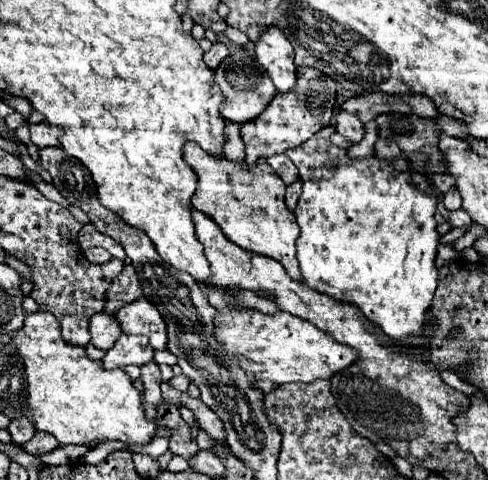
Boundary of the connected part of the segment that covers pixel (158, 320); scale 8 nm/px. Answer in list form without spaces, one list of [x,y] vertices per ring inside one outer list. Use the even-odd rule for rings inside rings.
[[[144,295],[118,309],[116,319],[122,325],[124,333],[146,335],[150,339],[150,347],[154,347],[154,350],[166,349],[166,323],[154,303],[150,303]]]

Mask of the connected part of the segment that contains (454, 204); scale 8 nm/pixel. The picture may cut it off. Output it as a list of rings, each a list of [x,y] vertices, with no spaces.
[[[450,189],[450,191],[444,195],[444,207],[446,207],[448,211],[456,211],[456,209],[462,207],[462,197],[458,195],[456,189]]]

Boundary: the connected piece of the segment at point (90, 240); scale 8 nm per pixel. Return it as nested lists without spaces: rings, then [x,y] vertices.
[[[84,225],[84,227],[80,229],[80,233],[78,233],[78,243],[80,243],[82,249],[88,249],[88,247],[92,247],[92,245],[96,245],[96,247],[104,247],[106,251],[110,251],[112,257],[126,259],[126,253],[124,253],[122,245],[116,243],[114,239],[110,239],[110,237],[102,235],[102,233],[98,233],[94,225]]]

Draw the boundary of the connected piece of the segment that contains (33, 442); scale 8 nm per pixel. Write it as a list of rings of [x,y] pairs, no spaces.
[[[36,431],[36,435],[28,443],[20,445],[22,451],[26,451],[26,453],[30,453],[34,457],[40,457],[40,455],[44,455],[48,451],[54,451],[56,447],[58,447],[58,441],[50,433],[42,433],[42,431]]]

